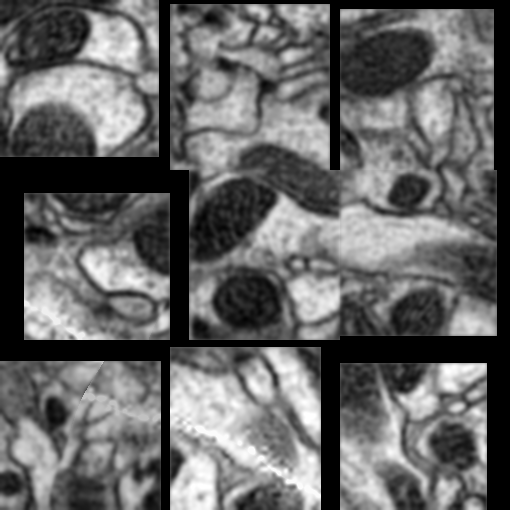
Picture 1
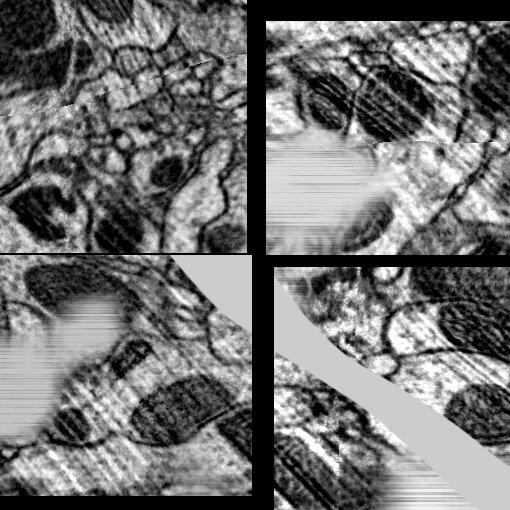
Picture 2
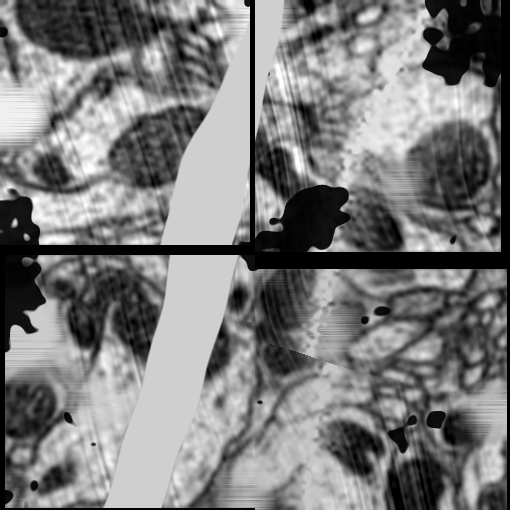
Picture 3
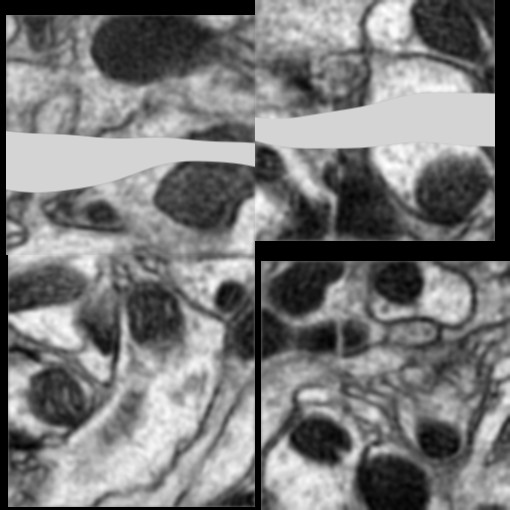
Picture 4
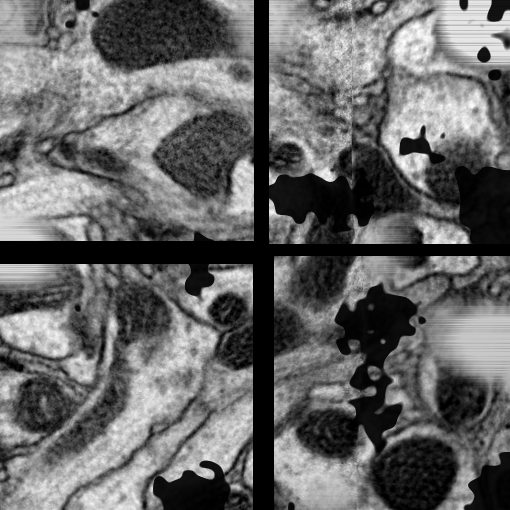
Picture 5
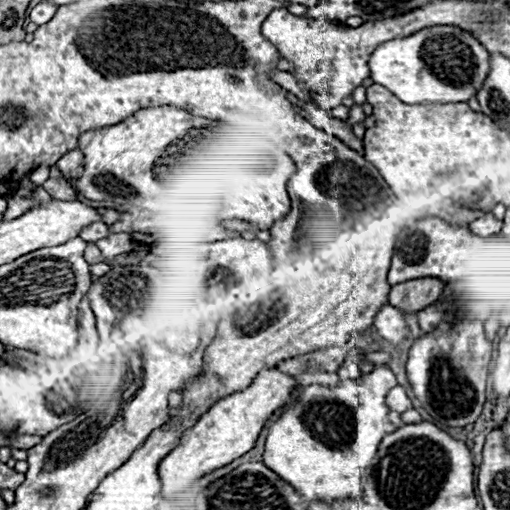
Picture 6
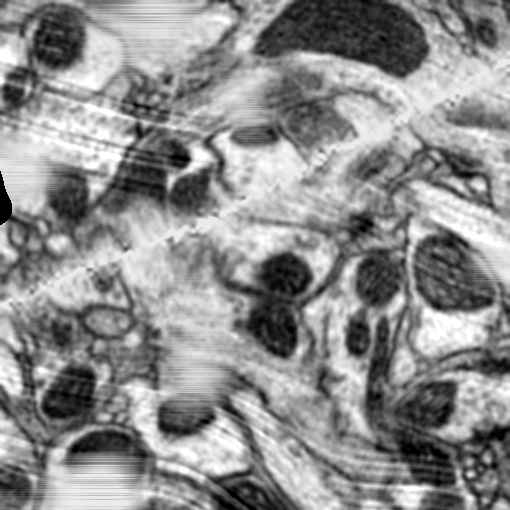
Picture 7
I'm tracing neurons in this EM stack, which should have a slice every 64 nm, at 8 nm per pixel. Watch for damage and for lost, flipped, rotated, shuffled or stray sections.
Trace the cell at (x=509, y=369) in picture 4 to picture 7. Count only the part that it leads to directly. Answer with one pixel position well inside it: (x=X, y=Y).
(x=0, y=326)

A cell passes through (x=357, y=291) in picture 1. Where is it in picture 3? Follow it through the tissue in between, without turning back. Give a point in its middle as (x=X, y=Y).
(x=103, y=262)

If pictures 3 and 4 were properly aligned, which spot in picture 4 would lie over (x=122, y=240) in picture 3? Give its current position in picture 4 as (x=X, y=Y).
(x=169, y=261)

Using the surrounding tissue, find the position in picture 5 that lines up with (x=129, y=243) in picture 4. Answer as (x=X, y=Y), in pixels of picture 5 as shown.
(x=123, y=196)

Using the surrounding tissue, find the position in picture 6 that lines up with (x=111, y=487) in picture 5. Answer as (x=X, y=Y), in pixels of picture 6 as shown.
(x=131, y=470)

